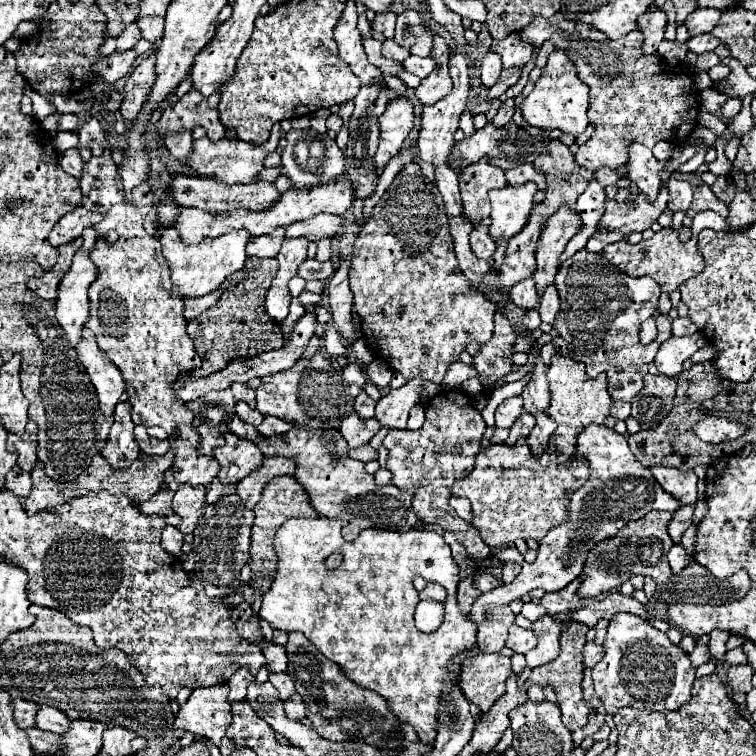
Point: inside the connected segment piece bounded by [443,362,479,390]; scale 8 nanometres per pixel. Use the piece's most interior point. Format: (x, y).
(459, 372)

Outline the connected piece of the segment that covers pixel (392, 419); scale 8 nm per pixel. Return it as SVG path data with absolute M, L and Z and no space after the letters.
M421 376L411 378L405 386L391 390L377 402L375 418L379 418L379 422L387 428L407 428L409 410L419 402L427 402L423 390L425 380Z

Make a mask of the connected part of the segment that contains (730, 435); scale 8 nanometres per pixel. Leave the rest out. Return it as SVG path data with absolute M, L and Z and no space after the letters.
M715 416L705 418L705 420L697 422L695 426L697 426L695 434L709 444L735 440L737 436L741 436L745 432L745 426L741 422L735 422L729 418L715 418Z

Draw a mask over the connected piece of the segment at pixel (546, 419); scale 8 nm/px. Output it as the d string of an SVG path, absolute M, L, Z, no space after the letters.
M539 412L539 414L535 414L535 418L537 418L537 424L533 426L533 430L531 430L531 434L529 434L529 438L527 438L527 442L529 442L529 446L533 448L533 452L537 454L541 448L545 448L547 446L547 440L549 440L549 436L555 432L555 422L551 420L551 416L547 414L547 412Z

